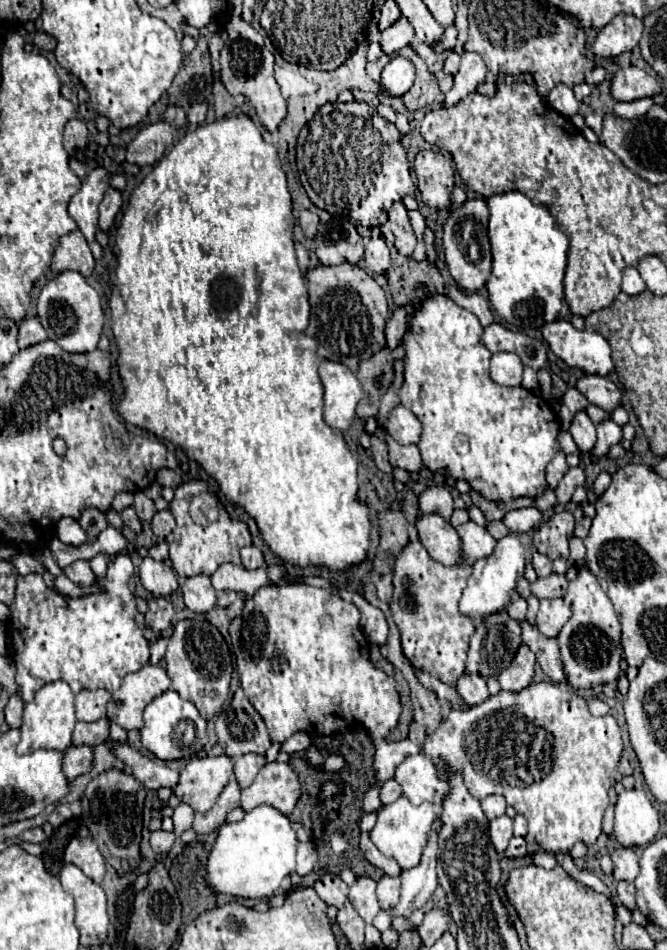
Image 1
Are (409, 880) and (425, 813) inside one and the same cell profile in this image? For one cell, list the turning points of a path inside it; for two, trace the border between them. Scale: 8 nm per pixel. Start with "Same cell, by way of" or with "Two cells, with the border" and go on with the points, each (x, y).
Two cells, with the border (401, 869), (415, 868), (418, 864), (420, 864), (423, 851), (427, 848), (428, 836), (431, 835), (432, 826), (438, 818)

